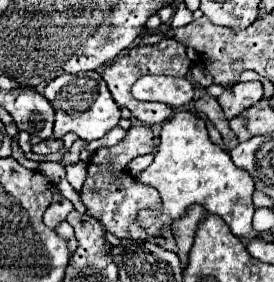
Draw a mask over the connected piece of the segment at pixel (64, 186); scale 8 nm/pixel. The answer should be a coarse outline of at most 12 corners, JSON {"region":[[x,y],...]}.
{"region":[[64,179],[56,185],[62,196],[72,202],[74,208],[87,212],[79,194]]}

